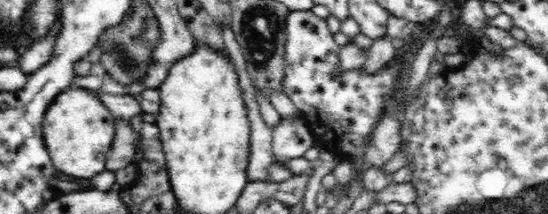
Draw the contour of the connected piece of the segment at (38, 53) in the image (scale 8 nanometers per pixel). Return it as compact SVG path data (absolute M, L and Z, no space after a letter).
M59 19L55 21L51 30L39 42L32 44L24 51L17 63L22 73L29 76L48 63L48 60L52 57L52 49L54 49L54 41L56 41L58 31L60 31Z

